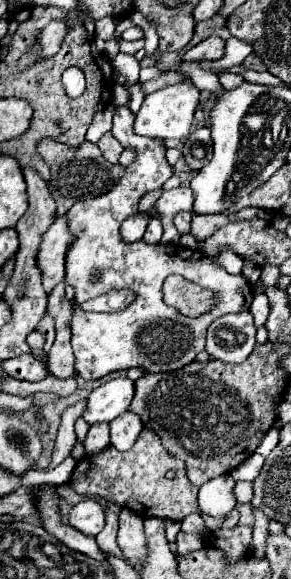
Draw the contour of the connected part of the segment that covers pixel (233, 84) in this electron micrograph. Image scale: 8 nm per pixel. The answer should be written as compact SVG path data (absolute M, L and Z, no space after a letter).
M223 72L219 75L219 82L225 90L231 90L240 86L244 78L238 74Z

